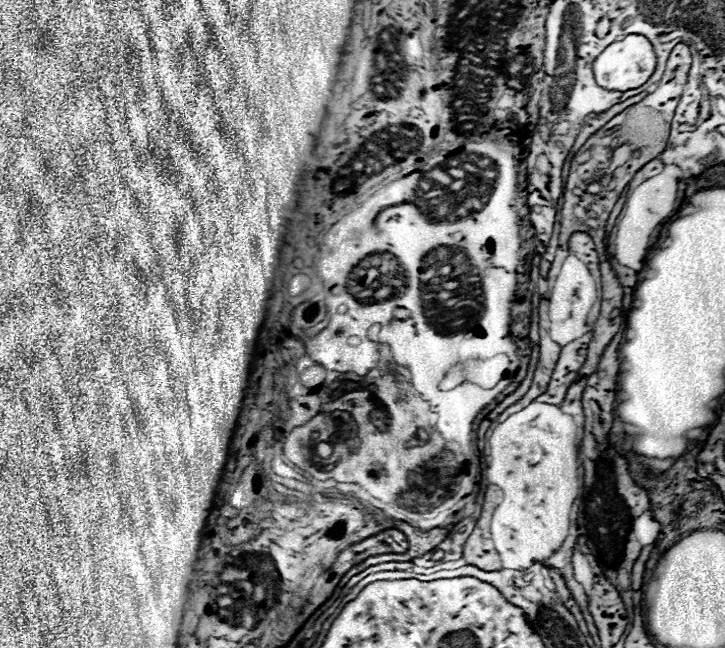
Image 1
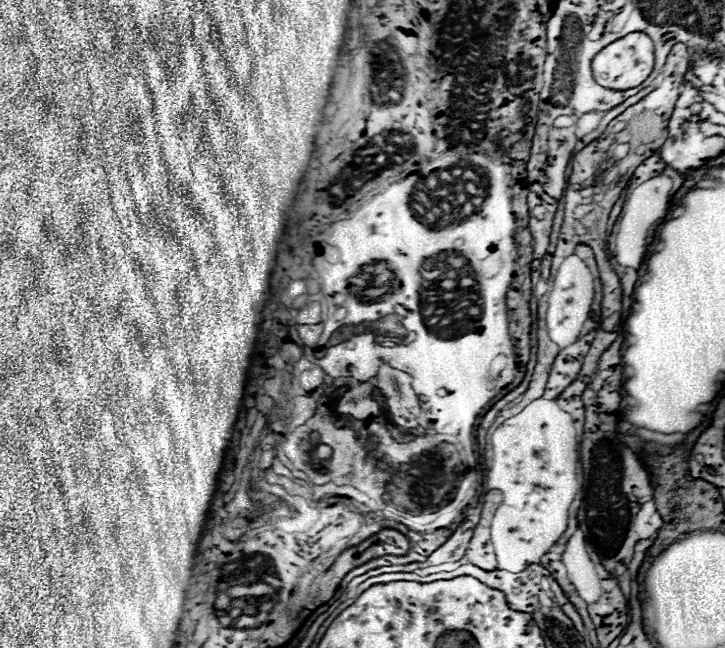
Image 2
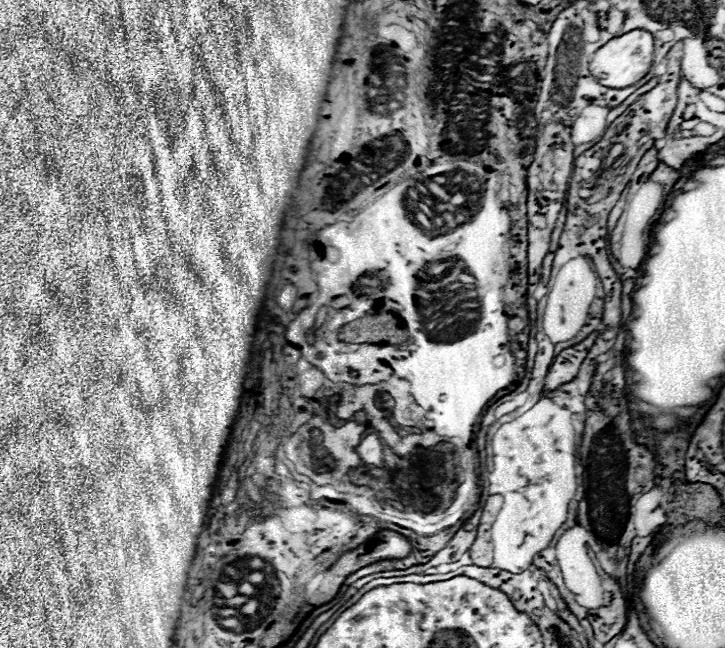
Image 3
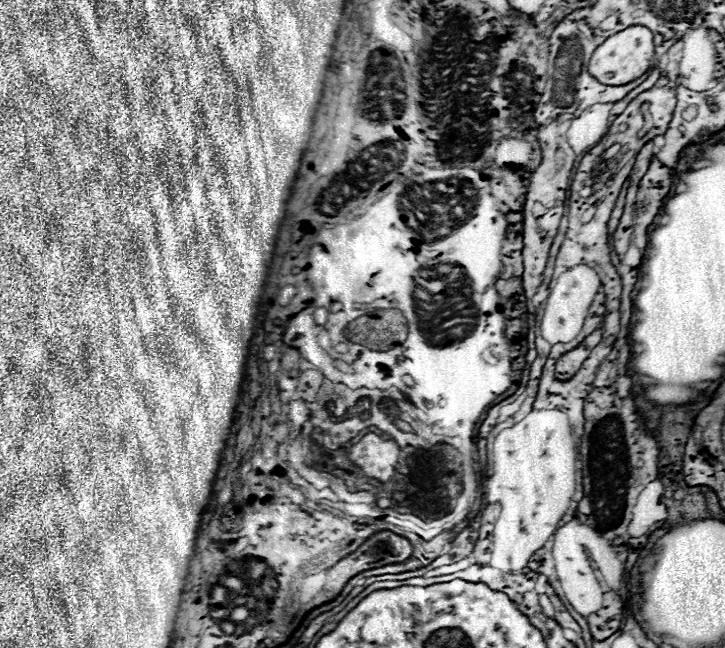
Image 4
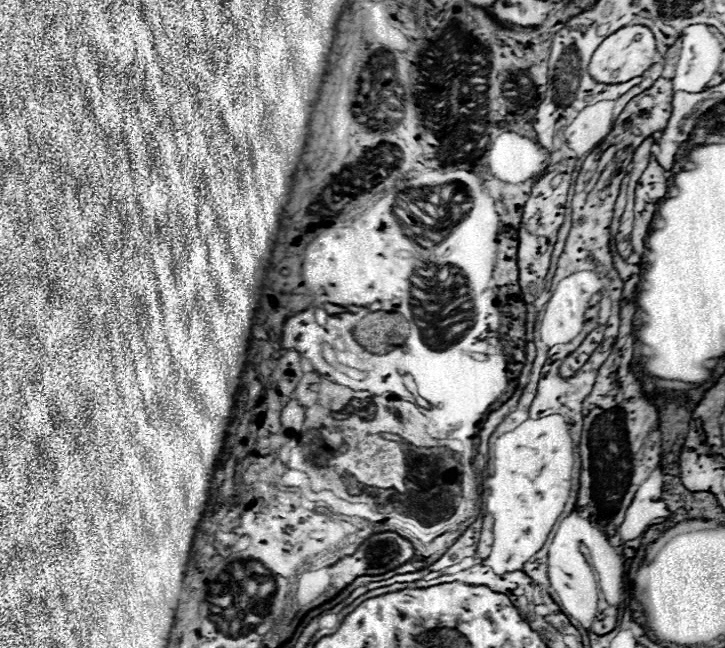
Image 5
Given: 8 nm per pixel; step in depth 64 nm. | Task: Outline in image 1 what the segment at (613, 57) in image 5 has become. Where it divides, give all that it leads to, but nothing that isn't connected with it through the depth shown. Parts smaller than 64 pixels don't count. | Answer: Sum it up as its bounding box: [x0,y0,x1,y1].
[592,34,656,92]

